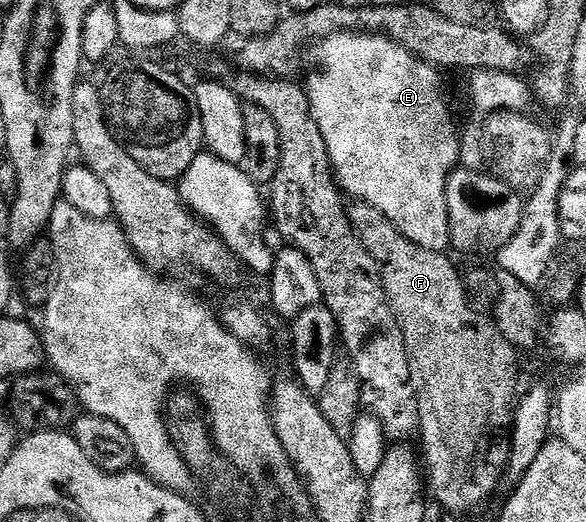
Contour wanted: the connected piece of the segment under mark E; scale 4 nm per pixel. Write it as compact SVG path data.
M357 30L334 32L331 36L322 37L321 40L317 41L316 46L309 49L309 52L310 64L314 69L307 74L306 80L304 79L306 97L310 103L312 118L316 122L316 126L320 126L320 134L324 134L324 142L330 155L330 167L339 189L347 197L354 196L350 198L380 210L380 214L384 214L384 218L388 218L388 222L392 222L396 226L399 234L408 238L416 246L433 252L446 252L451 245L448 206L445 204L445 186L451 172L459 167L462 141L460 131L458 132L457 126L454 125L454 116L450 113L450 104L446 101L446 88L442 85L443 73L432 64L422 63L417 56L411 55L406 48L401 48L395 40L372 32Z

